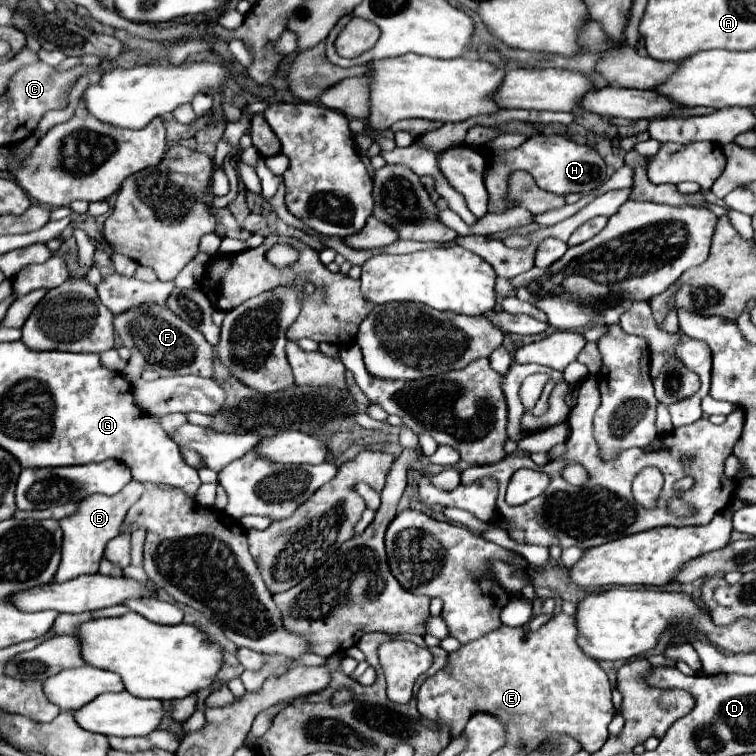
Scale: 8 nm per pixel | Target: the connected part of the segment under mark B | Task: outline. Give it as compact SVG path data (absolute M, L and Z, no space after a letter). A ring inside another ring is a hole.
M130 481L120 493L106 497L106 495L90 495L88 499L80 501L78 513L64 517L60 521L60 527L64 531L64 541L62 541L62 559L60 567L52 579L52 583L62 583L68 579L74 579L78 575L90 575L98 571L98 563L104 555L106 543L120 533L120 523L124 521L126 511L142 497L144 485L138 481Z

